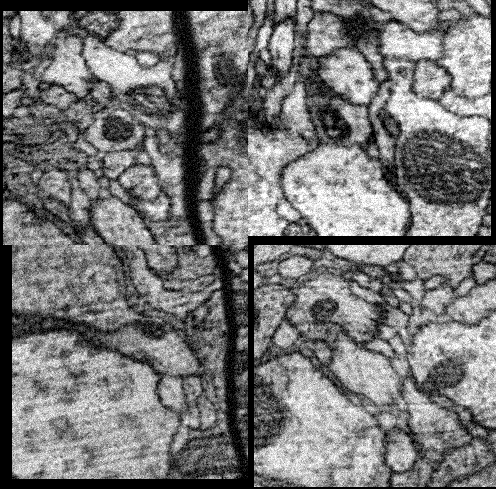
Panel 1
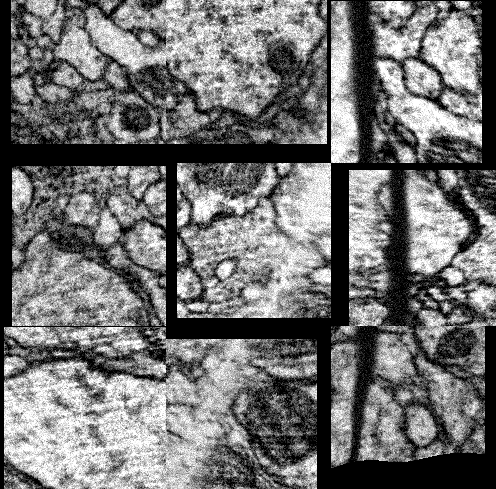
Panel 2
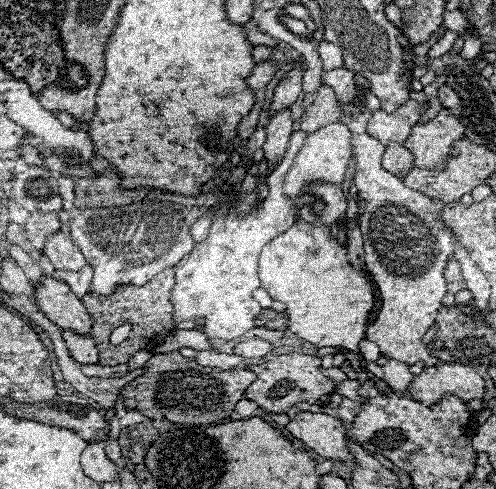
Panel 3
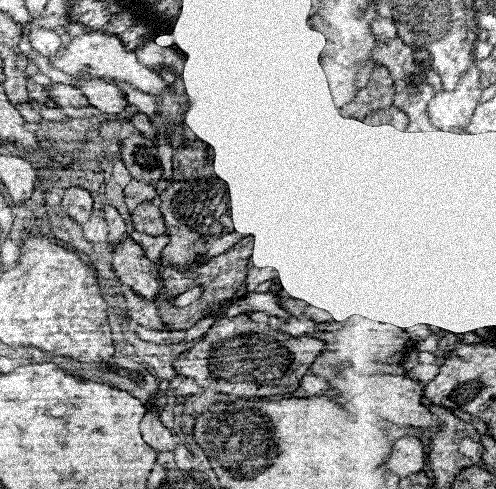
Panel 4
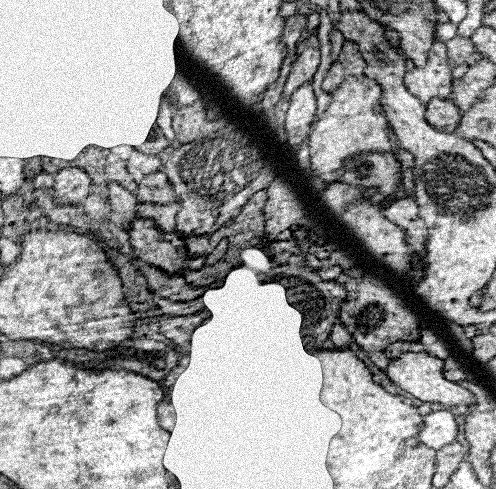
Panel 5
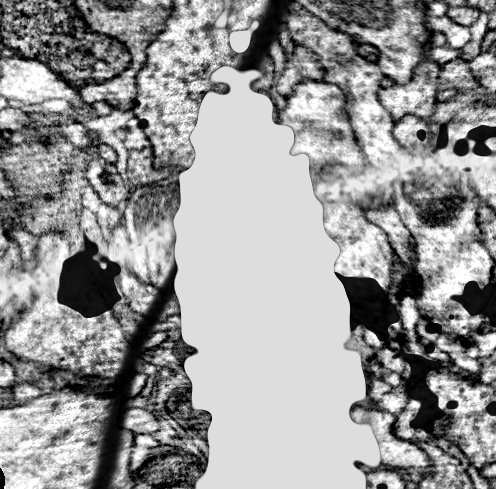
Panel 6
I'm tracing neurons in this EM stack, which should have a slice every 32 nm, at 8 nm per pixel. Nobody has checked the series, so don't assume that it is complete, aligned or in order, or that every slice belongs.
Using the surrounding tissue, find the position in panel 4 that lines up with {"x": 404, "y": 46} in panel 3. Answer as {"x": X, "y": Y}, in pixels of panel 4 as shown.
{"x": 468, "y": 8}

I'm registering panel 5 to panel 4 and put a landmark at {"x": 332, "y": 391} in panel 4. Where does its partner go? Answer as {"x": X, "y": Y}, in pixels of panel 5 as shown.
{"x": 356, "y": 345}

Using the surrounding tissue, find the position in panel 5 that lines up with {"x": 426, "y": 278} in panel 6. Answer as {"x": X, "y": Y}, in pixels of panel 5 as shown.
{"x": 430, "y": 266}

